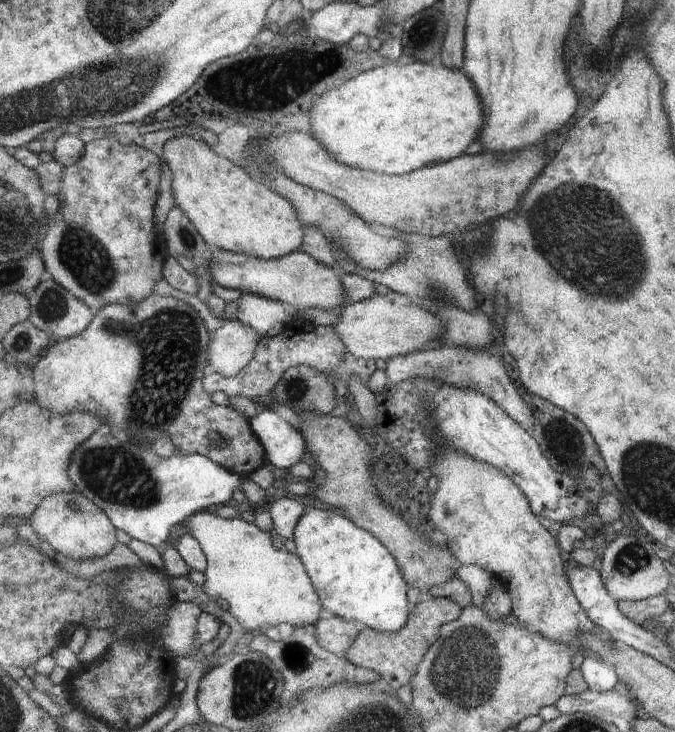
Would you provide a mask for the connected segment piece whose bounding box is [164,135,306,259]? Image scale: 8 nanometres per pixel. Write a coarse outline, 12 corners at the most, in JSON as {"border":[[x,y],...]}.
{"border":[[202,139],[166,142],[173,194],[213,246],[300,250],[297,208]]}

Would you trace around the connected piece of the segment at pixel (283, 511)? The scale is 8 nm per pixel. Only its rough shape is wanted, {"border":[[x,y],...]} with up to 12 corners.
{"border":[[288,497],[269,509],[278,534],[295,538],[299,522],[309,510]]}

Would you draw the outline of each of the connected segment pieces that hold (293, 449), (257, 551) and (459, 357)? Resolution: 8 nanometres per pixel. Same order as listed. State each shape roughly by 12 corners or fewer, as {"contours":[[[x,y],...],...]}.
{"contours":[[[277,408],[250,422],[274,466],[306,461],[305,436]],[[197,512],[203,589],[255,633],[326,608],[296,552],[244,518]],[[444,345],[388,360],[388,380],[478,390],[518,424],[536,420],[497,346]]]}

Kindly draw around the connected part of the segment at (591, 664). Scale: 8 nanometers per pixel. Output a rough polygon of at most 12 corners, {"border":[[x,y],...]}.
{"border":[[594,652],[584,655],[588,689],[609,692],[618,684],[616,670]]}

